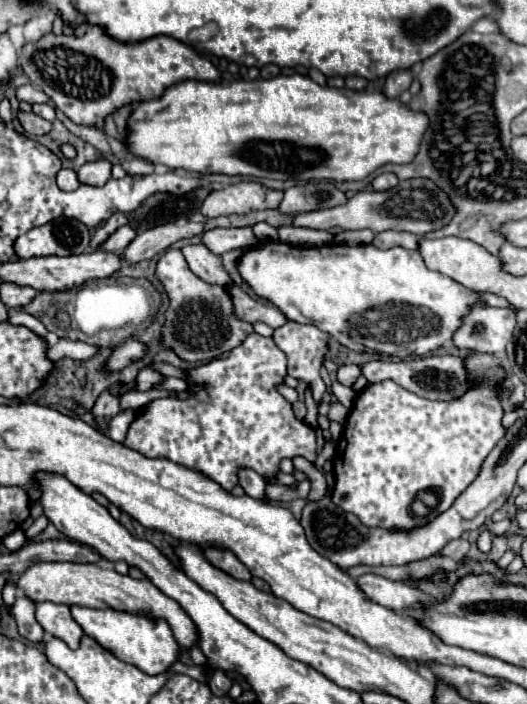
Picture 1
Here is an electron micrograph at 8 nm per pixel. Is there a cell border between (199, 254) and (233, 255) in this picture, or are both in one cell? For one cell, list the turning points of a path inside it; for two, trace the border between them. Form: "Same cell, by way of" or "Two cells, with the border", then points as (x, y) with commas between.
Two cells, with the border (222, 256), (222, 263), (224, 269), (227, 271), (228, 275), (230, 275), (234, 285)

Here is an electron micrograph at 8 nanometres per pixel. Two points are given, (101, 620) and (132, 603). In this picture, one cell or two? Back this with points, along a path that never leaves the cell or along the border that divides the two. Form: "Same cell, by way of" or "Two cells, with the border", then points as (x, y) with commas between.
Two cells, with the border (70, 606), (80, 605), (81, 607), (100, 610), (115, 609), (115, 611), (131, 613), (131, 615), (142, 615), (153, 621), (165, 620), (181, 649)

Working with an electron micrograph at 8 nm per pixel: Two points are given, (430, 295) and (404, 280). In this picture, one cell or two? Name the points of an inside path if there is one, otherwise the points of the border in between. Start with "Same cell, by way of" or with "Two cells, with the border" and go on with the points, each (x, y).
Same cell, by way of (416, 293)

